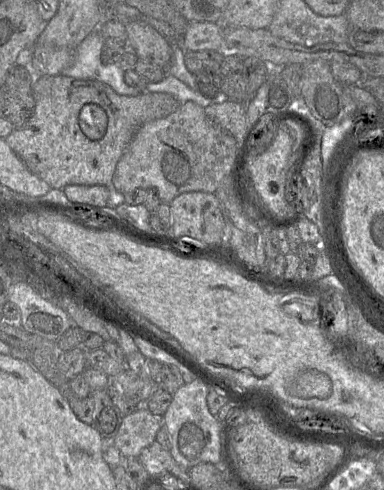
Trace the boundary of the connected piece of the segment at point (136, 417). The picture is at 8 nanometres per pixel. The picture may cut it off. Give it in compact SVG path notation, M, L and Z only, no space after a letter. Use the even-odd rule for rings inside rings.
M138 407L123 417L114 446L126 457L138 457L141 451L151 445L163 425L162 417L153 415L146 407Z

